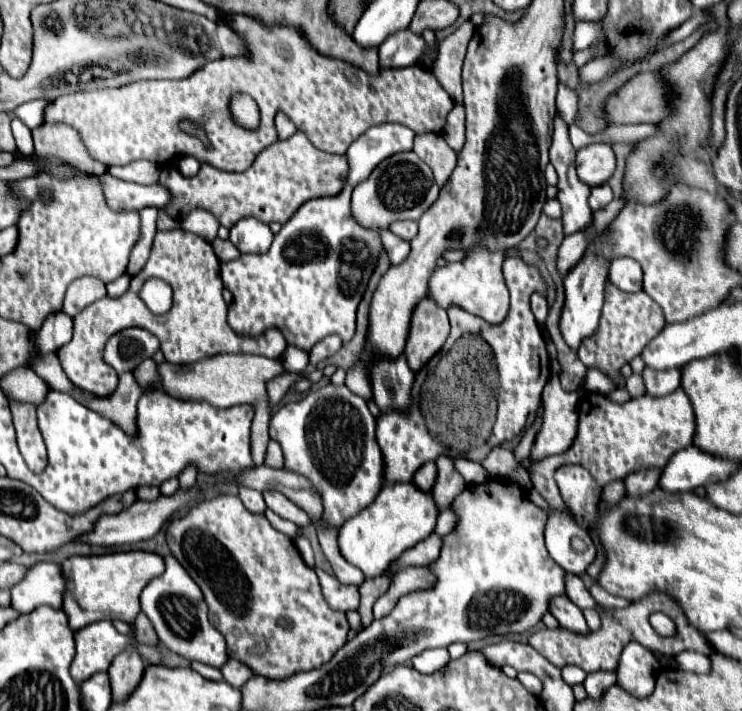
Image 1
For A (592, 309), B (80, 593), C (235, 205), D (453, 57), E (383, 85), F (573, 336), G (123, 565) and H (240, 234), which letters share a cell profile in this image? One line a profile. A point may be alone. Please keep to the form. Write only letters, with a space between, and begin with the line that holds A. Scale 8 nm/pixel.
A F
B G
C
D
E
H

